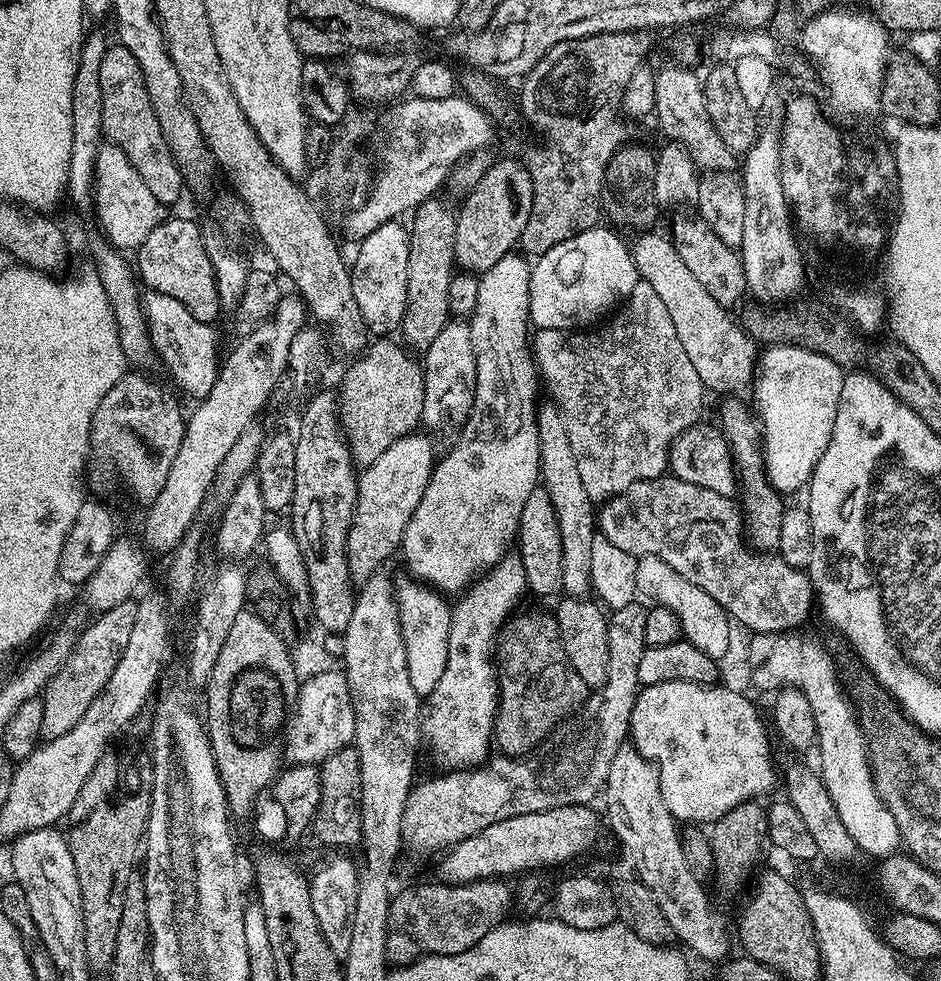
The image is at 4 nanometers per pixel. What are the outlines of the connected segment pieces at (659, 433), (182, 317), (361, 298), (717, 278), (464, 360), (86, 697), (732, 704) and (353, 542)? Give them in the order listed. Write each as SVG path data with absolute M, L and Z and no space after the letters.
M643 282L636 284L632 293L619 305L615 315L607 322L601 323L595 330L563 332L562 330L536 328L530 340L530 352L534 357L534 364L538 369L538 376L543 387L545 384L548 387L549 394L552 395L549 396L551 403L555 404L566 422L566 434L570 438L570 450L574 450L574 462L578 462L578 475L582 478L582 486L586 486L586 494L590 494L590 498L594 502L608 500L610 497L618 495L619 492L624 492L630 486L634 486L634 482L652 480L656 476L665 475L668 467L668 448L674 442L674 438L678 438L678 434L682 434L690 426L701 423L700 411L704 408L706 387L697 371L694 370L694 365L690 362L685 348L681 345L681 339L678 338L678 333L674 330L674 323L670 320L669 311L666 310L666 305L662 303L662 298L658 298L658 294L655 293L654 286Z
M149 291L143 297L144 318L148 321L148 337L152 340L152 347L156 349L159 363L168 367L168 372L172 375L172 380L185 392L188 396L193 396L193 401L199 402L205 400L210 394L210 390L214 390L214 382L220 373L220 365L222 363L222 351L216 345L216 328L206 322L198 322L198 318L194 318L194 314L190 314L190 310L186 310L186 306L182 306L182 302L178 302L178 298L170 298L166 294L158 294Z
M387 220L365 240L359 241L357 248L360 249L356 252L356 261L350 264L354 302L358 302L364 327L373 337L391 337L399 333L400 323L406 314L408 228L396 220Z
M691 215L673 218L670 239L674 249L683 262L686 262L687 269L692 270L695 278L702 282L703 289L714 298L714 301L727 310L735 309L748 292L744 264L740 261L739 251L722 242L722 238L718 238L718 234L714 234L714 230L710 230L708 223L701 220L699 215Z
M452 318L442 326L438 338L434 338L427 352L423 353L422 367L424 369L423 427L440 432L443 428L455 429L463 425L472 409L476 389L474 342L470 338L468 324L463 319Z
M132 598L118 602L118 606L114 606L110 611L99 613L95 617L96 621L85 632L81 631L77 635L72 653L68 655L58 674L50 678L42 693L44 705L40 735L44 740L53 740L74 730L74 726L78 726L78 718L82 718L82 714L90 710L90 702L98 698L110 674L114 674L122 650L126 650L126 642L130 642L130 630L134 630L136 606L137 601Z
M690 681L661 682L658 685L641 687L640 691L636 693L636 701L634 702L634 708L628 722L627 735L630 737L631 747L636 748L638 754L640 754L642 758L655 765L657 774L660 776L662 802L666 806L666 810L670 812L677 822L687 822L692 826L711 825L718 818L722 818L722 814L734 810L734 806L745 804L747 800L763 797L763 792L770 791L775 784L776 787L778 784L778 764L774 756L772 760L772 744L768 741L768 732L770 736L770 728L766 723L765 717L764 720L760 717L759 710L756 709L742 693L735 692L732 688L720 687L721 685L719 683L695 684Z
M421 434L403 436L384 451L369 468L359 473L356 481L356 505L352 511L352 525L348 531L348 574L353 581L362 582L370 578L381 567L383 560L397 555L400 539L406 530L406 522L410 522L410 514L414 514L418 502L422 502L422 494L426 490L426 482L432 476L434 455L432 444Z

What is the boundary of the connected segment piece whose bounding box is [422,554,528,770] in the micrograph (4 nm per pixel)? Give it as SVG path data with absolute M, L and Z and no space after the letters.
M505 554L493 568L488 569L479 578L464 589L457 604L451 605L450 650L446 654L446 670L438 686L422 704L422 740L428 744L428 752L440 770L469 769L483 764L489 759L488 744L494 740L494 723L496 721L496 701L498 685L494 663L494 641L499 635L508 617L521 607L520 599L526 596L528 583L522 570L519 555Z

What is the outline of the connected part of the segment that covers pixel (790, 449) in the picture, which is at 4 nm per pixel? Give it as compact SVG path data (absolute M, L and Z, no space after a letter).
M774 344L759 353L750 396L756 399L764 470L777 492L801 491L811 480L834 430L845 375L841 365L798 344Z

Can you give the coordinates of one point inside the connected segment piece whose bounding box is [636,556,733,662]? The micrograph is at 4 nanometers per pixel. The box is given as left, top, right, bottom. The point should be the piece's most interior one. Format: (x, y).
(707, 628)

